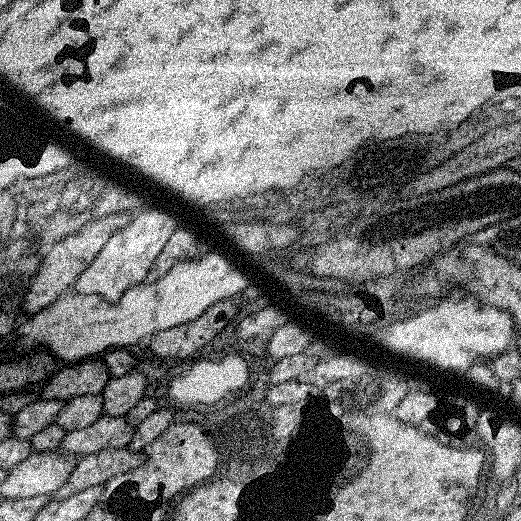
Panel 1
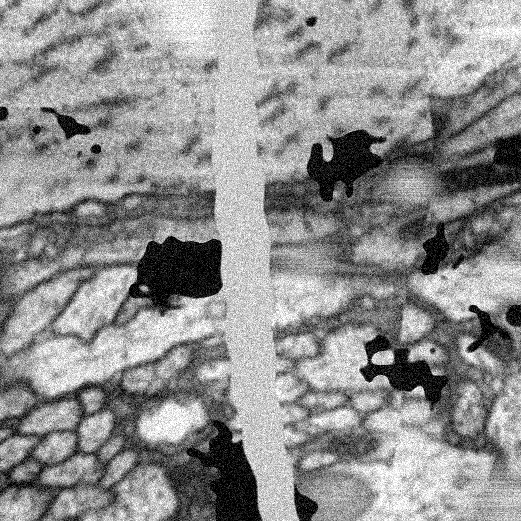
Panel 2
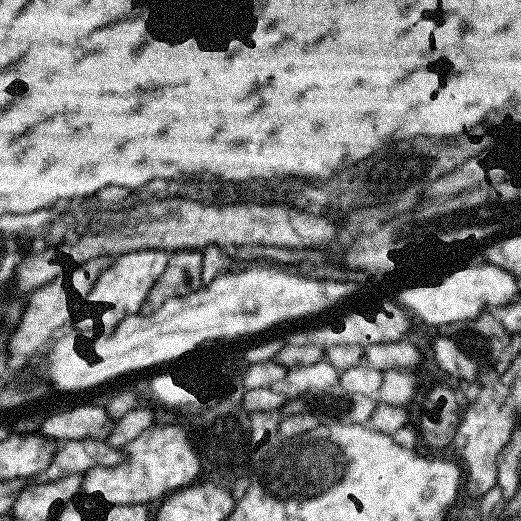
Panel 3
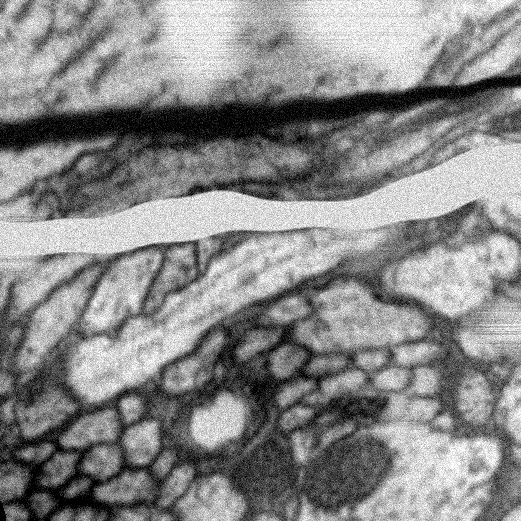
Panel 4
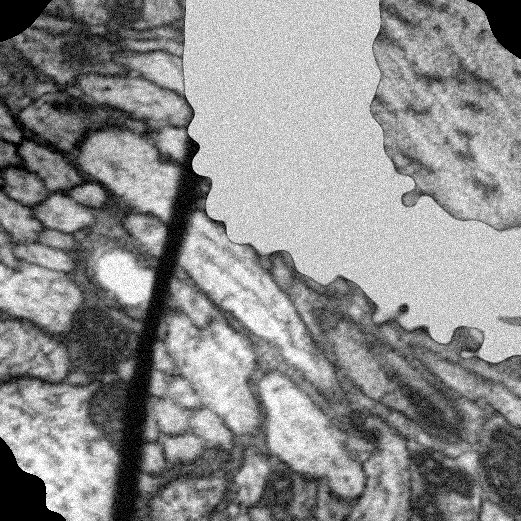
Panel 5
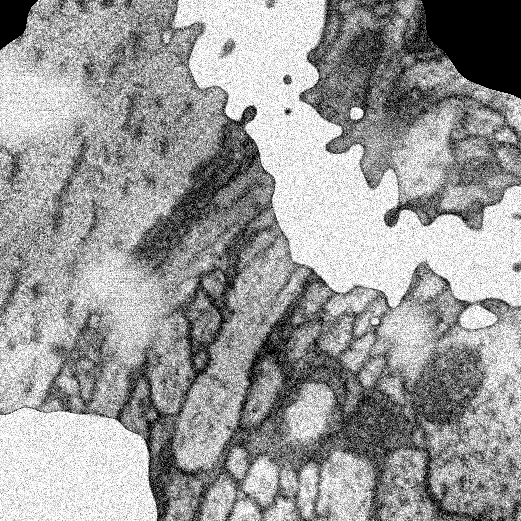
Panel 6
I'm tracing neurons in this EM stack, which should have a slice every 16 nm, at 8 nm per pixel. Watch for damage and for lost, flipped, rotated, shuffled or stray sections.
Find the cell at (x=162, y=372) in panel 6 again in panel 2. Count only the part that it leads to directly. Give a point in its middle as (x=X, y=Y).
(x=100, y=300)

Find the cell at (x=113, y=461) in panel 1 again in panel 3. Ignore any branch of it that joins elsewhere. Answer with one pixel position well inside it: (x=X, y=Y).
(x=74, y=458)

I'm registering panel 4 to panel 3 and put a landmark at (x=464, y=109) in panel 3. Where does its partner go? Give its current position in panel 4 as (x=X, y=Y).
(x=422, y=52)

